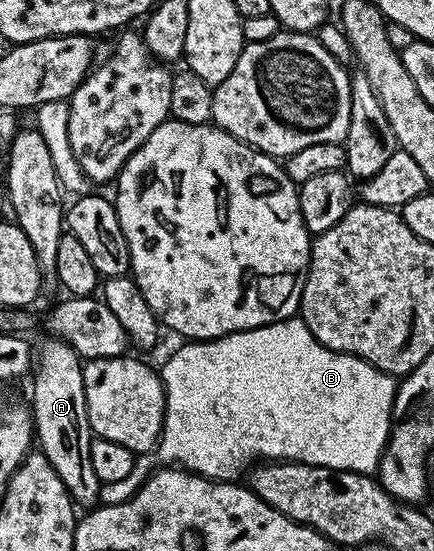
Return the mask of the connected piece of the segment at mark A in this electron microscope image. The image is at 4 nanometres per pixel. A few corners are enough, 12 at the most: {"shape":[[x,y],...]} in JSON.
{"shape":[[36,350],[31,412],[40,453],[74,506],[100,502],[83,361]]}

